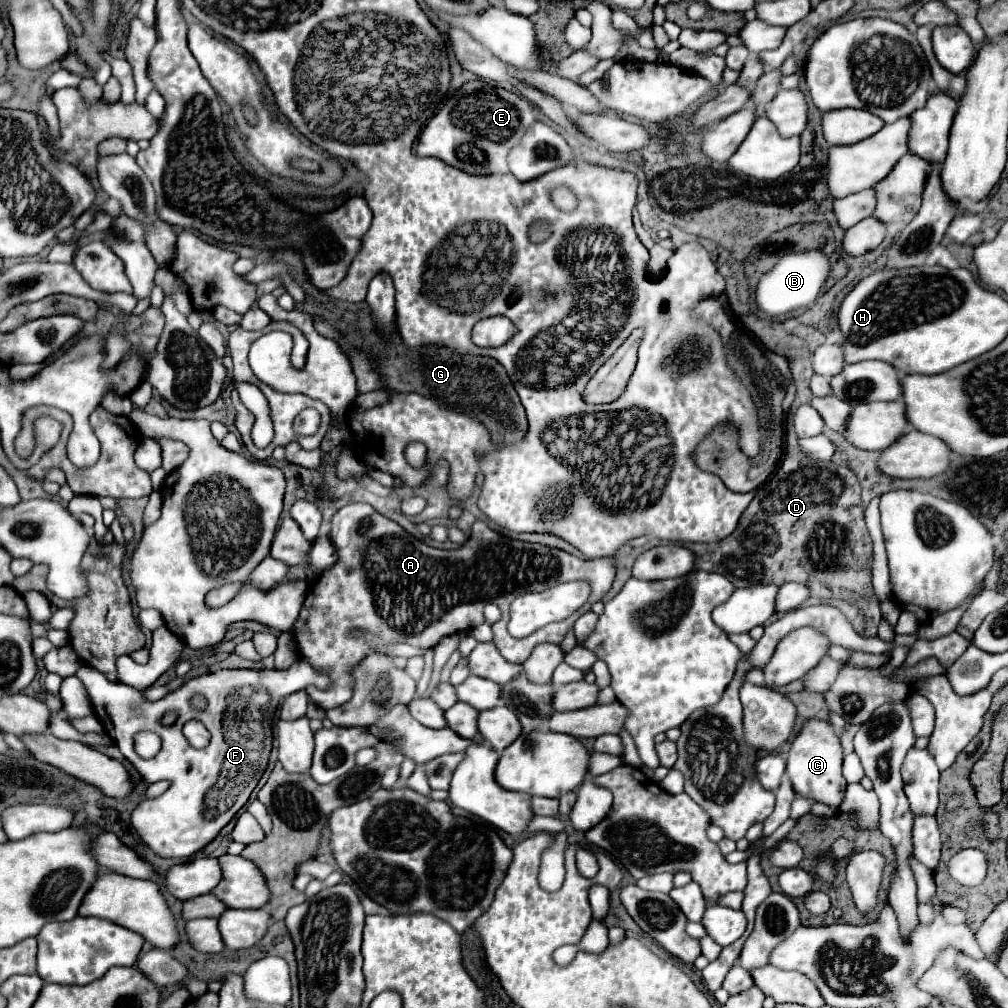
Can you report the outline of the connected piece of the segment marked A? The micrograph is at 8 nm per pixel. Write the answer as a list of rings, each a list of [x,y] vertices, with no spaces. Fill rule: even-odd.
[[[366,503],[342,507],[332,517],[330,539],[336,547],[338,561],[312,583],[300,617],[292,627],[300,657],[314,669],[326,671],[334,681],[330,691],[320,691],[316,687],[306,689],[308,697],[322,709],[340,707],[350,701],[354,691],[352,669],[366,655],[382,653],[380,647],[388,643],[436,647],[442,637],[470,631],[484,623],[486,603],[496,603],[502,611],[500,621],[492,625],[494,643],[500,655],[510,663],[524,663],[538,643],[560,645],[576,619],[588,613],[596,601],[602,601],[616,577],[616,561],[612,557],[582,561],[560,549],[512,541],[488,529],[484,521],[472,525],[472,535],[460,549],[432,549]],[[578,579],[590,581],[592,587],[592,595],[580,613],[542,627],[524,639],[508,635],[508,607],[518,595],[544,591],[552,585]],[[352,631],[362,631],[374,639],[354,637]]]

